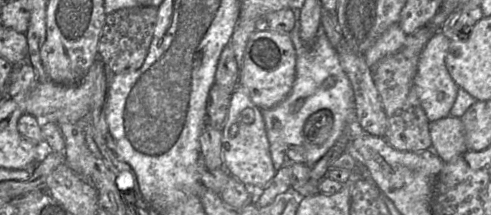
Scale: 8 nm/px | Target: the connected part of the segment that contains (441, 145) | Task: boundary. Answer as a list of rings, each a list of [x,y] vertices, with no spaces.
[[[449,115],[430,123],[430,136],[431,149],[444,163],[451,162],[468,151],[460,118]]]

